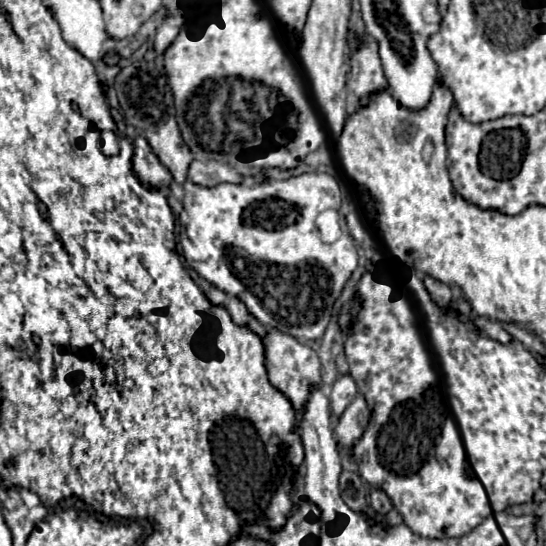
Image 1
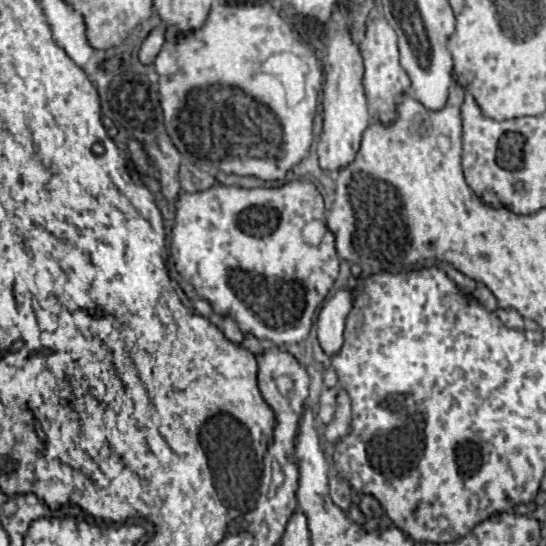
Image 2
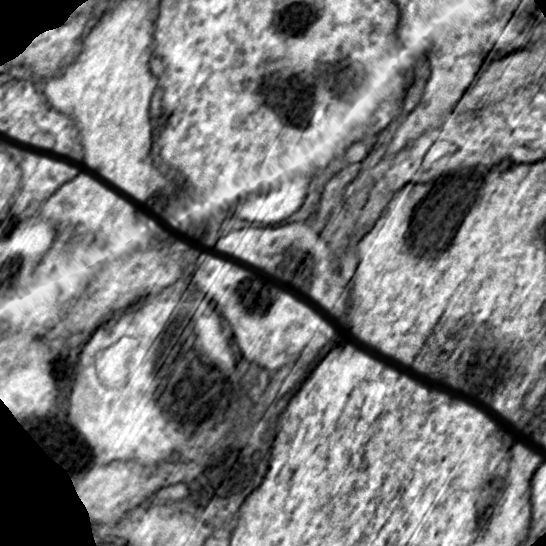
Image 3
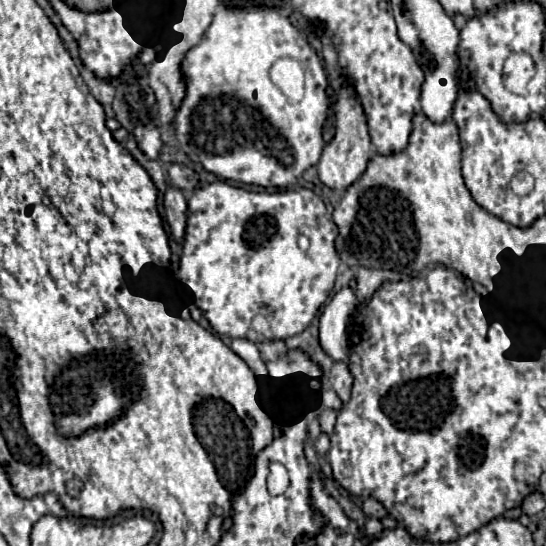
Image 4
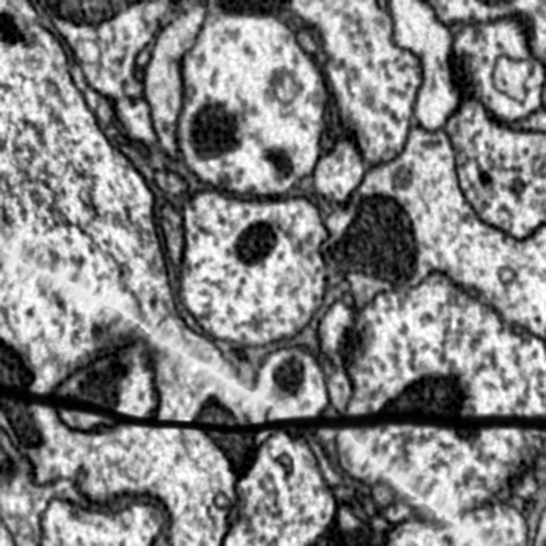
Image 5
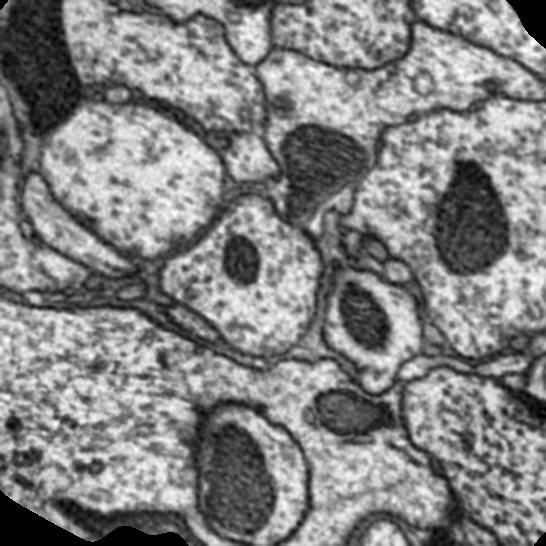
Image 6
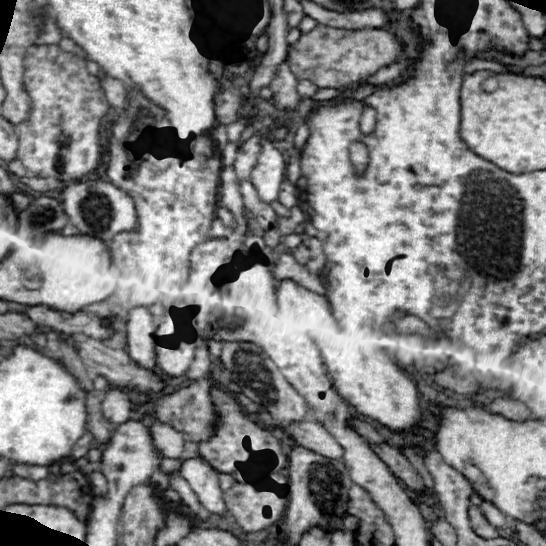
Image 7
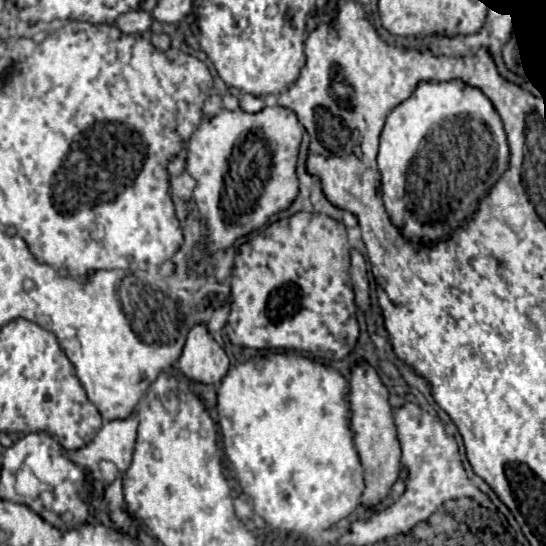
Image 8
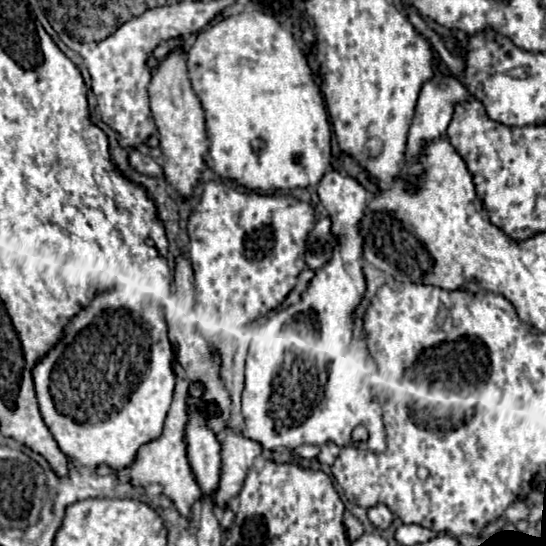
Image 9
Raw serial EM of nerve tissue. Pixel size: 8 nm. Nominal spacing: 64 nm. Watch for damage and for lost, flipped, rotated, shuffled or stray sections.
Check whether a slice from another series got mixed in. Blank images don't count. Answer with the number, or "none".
7

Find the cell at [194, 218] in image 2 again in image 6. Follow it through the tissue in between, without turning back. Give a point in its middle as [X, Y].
[253, 276]

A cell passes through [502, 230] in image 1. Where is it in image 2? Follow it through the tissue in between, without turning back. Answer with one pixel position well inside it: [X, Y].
[408, 187]

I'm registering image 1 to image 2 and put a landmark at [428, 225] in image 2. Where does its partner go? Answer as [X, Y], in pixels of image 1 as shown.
[409, 232]

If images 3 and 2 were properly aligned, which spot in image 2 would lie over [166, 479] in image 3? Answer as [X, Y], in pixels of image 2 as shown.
[165, 52]

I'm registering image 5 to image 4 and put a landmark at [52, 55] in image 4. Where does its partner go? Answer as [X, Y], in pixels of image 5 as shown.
[46, 59]

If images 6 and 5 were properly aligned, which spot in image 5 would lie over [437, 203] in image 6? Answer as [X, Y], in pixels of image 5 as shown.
[425, 369]

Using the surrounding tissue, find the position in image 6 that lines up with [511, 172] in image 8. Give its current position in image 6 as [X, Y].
[189, 517]

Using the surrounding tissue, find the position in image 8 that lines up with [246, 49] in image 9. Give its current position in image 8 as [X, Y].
[304, 494]

